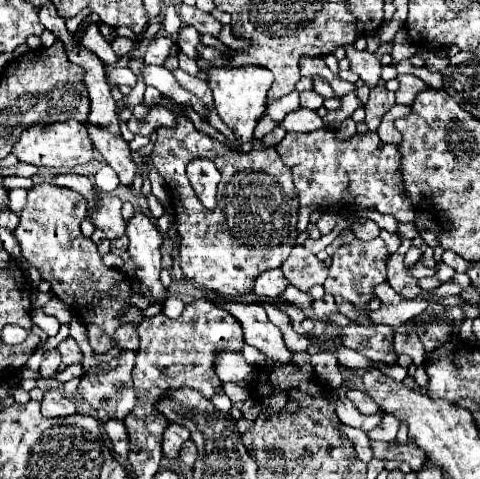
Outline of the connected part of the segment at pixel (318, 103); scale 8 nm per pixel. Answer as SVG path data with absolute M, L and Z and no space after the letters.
M304 91L304 93L300 93L300 105L302 107L318 109L318 107L322 107L322 103L324 103L324 97L320 97L316 91Z

